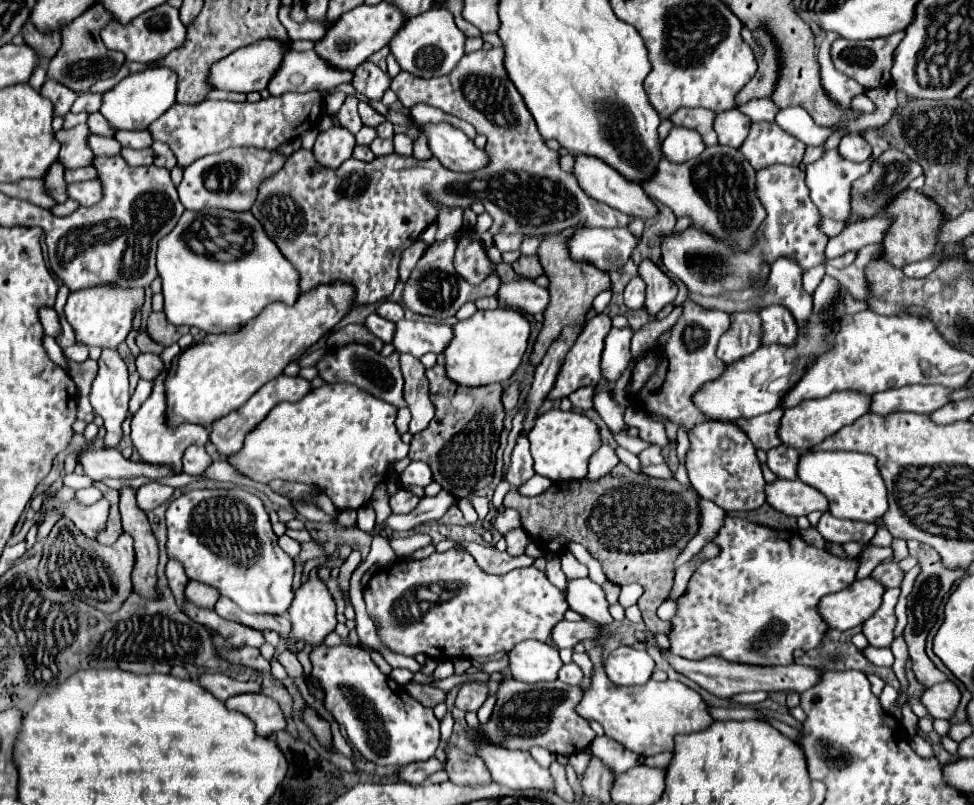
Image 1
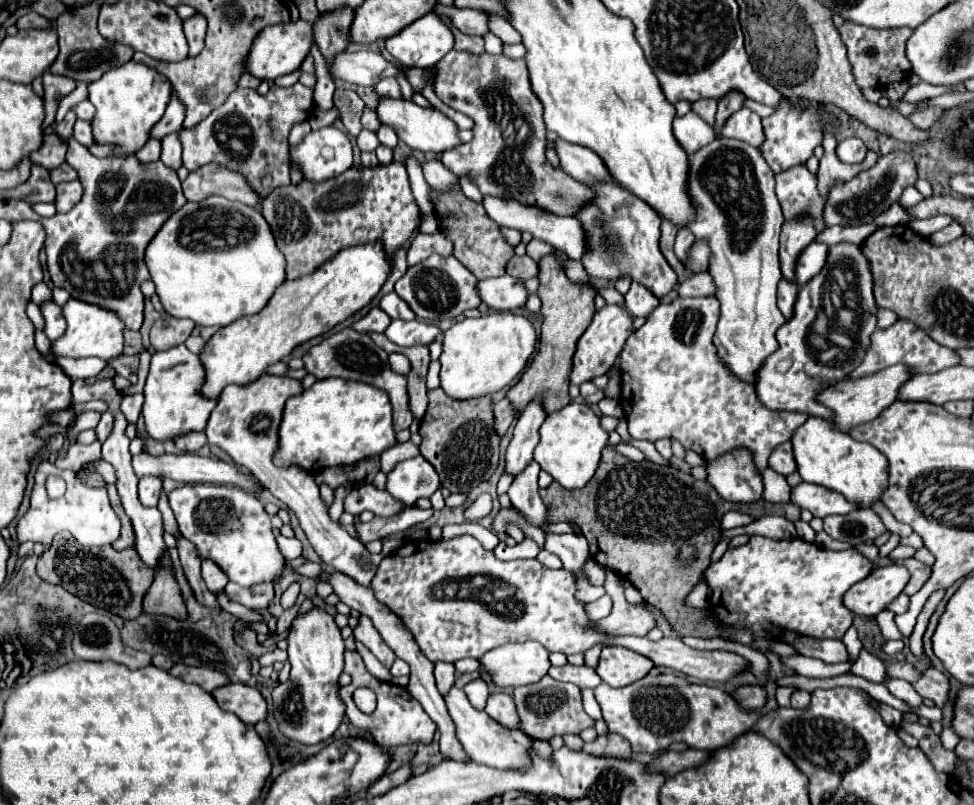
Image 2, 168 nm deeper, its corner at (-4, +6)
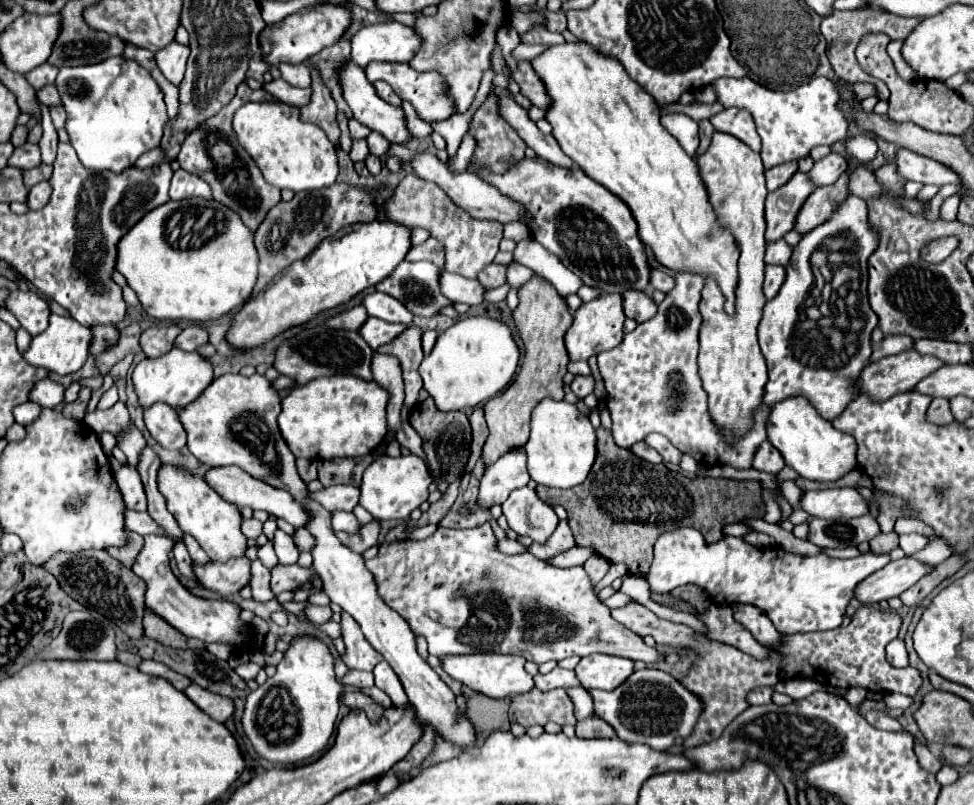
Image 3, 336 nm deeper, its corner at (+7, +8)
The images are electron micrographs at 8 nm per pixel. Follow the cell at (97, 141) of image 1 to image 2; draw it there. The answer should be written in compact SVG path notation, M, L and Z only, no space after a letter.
M77 120L77 122L75 122L73 138L75 138L77 142L81 142L83 146L93 146L93 144L95 144L93 128L91 128L91 124L89 124L89 122L83 122L83 120Z

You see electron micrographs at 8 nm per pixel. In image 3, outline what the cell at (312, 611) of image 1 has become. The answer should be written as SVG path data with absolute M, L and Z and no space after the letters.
M294 638L292 646L286 650L284 660L278 664L278 672L272 678L268 678L260 688L248 694L242 714L244 734L250 738L260 758L274 764L282 764L284 768L296 768L304 764L308 758L320 754L328 746L338 716L340 692L342 686L334 678L334 658L328 646L312 638Z

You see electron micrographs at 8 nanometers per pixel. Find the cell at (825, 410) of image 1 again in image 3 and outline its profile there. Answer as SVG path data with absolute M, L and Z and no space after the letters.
M906 350L896 356L872 362L862 370L858 388L862 394L870 394L874 400L888 400L902 392L912 392L916 384L942 368L944 362L936 356L924 356L916 350Z

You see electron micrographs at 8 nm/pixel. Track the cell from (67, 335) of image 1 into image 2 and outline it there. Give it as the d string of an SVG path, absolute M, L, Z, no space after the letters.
M45 302L41 306L41 312L45 316L45 334L51 342L55 342L57 338L61 338L67 330L67 322L63 318L63 308L57 306L55 302Z

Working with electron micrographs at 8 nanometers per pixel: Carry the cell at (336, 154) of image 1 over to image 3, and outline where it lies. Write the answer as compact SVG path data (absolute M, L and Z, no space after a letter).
M248 102L236 110L232 130L238 144L252 156L264 180L280 190L310 192L328 188L338 176L336 148L318 124L302 122L300 108L284 102Z

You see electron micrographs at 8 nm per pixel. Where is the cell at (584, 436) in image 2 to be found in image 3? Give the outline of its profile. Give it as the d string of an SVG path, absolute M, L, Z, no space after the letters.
M542 400L530 418L530 438L524 444L530 478L550 488L574 488L582 484L596 460L596 432L588 416L566 400Z

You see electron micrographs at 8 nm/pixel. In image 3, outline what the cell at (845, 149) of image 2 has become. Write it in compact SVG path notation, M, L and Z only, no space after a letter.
M830 152L826 158L814 162L814 168L808 172L808 178L812 180L812 184L816 184L816 188L830 186L844 174L846 166L848 166L848 162L842 154Z

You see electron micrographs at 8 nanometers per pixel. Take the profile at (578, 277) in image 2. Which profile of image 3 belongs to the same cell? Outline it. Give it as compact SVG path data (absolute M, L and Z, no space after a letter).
M532 238L518 242L518 246L514 250L514 260L532 268L542 278L546 278L562 298L576 294L578 288L582 286L582 280L572 270L564 268L560 264L560 260L556 260L556 256L552 256L548 250L544 250L544 246L536 244L536 240L532 240Z

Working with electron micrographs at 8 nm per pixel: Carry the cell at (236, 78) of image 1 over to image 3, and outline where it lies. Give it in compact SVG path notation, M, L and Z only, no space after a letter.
M346 4L306 6L304 10L286 16L282 22L266 26L264 32L260 34L260 46L264 50L266 62L272 66L280 64L280 62L300 64L300 62L308 60L310 56L318 54L322 48L336 44L348 30L350 22L352 22L352 12Z

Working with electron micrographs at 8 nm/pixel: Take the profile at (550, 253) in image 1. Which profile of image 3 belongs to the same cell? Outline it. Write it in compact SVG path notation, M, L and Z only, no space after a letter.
M536 276L536 280L530 280L528 284L524 284L524 288L518 290L518 296L520 296L520 304L512 312L512 318L524 342L526 352L524 352L522 368L516 374L514 382L500 396L494 396L482 406L484 418L490 428L490 434L482 448L482 460L486 468L494 464L500 456L504 456L506 452L524 446L530 432L530 412L536 408L540 400L564 398L562 378L566 374L566 364L570 360L564 346L564 334L572 324L572 314L568 312L564 298L542 276Z

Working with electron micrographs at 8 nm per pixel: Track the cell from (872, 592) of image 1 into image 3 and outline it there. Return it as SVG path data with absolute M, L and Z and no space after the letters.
M900 558L890 564L886 564L882 570L874 572L856 588L856 598L862 604L874 604L880 600L890 600L894 596L900 596L904 590L914 586L920 578L930 574L934 566L924 564L916 558Z

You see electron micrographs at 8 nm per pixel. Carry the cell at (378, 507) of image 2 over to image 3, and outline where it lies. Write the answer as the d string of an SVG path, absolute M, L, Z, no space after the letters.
M328 486L318 492L308 492L306 498L316 500L320 506L324 506L330 512L334 512L334 510L352 512L354 506L358 504L360 490L354 486Z

